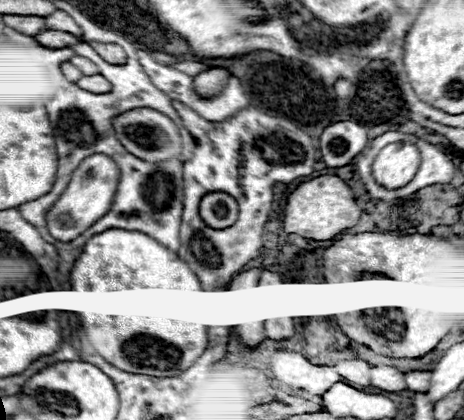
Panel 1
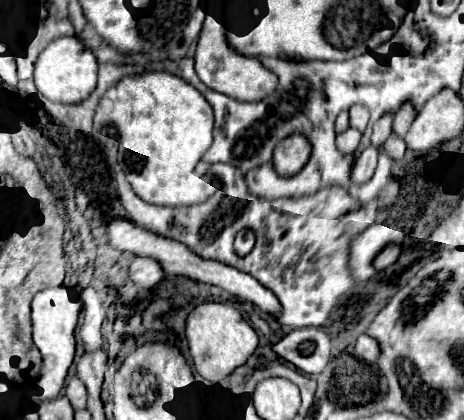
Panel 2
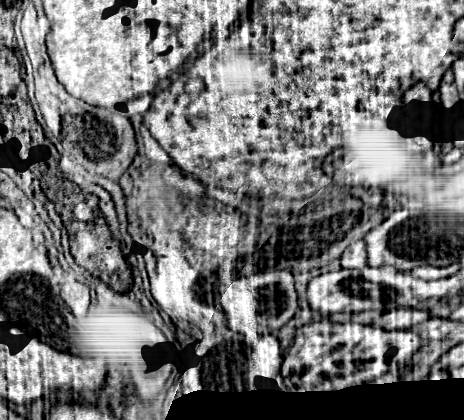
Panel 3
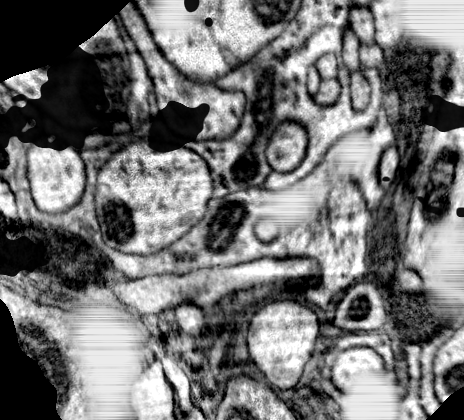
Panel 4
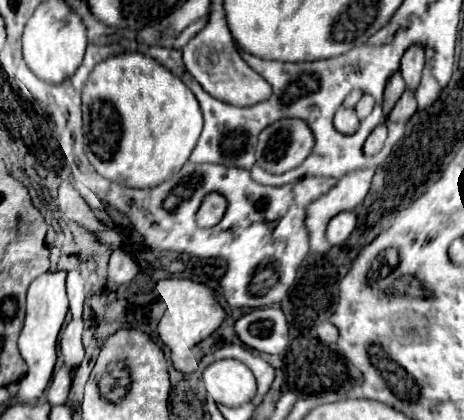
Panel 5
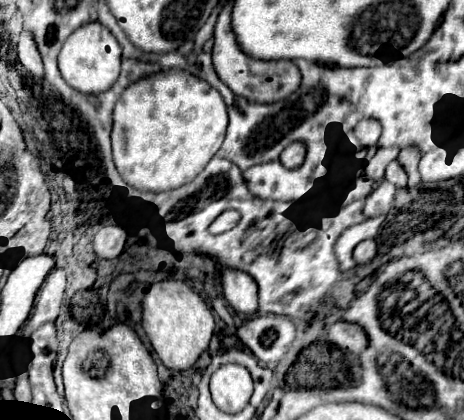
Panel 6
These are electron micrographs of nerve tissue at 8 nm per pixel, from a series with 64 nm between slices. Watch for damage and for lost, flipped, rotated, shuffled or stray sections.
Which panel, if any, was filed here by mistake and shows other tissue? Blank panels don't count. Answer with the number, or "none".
3

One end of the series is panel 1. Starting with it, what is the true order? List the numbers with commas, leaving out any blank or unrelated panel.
1, 5, 4, 2, 6

